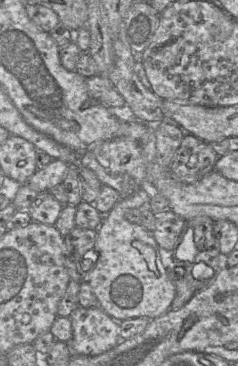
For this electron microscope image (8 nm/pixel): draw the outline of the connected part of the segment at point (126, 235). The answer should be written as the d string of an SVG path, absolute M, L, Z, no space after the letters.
M147 186L140 187L130 195L123 196L103 216L97 229L98 259L83 280L90 285L99 307L117 322L137 317L157 318L171 308L176 295L175 285L160 258L160 247L153 234L125 217L127 210L139 208L150 198L151 190Z

